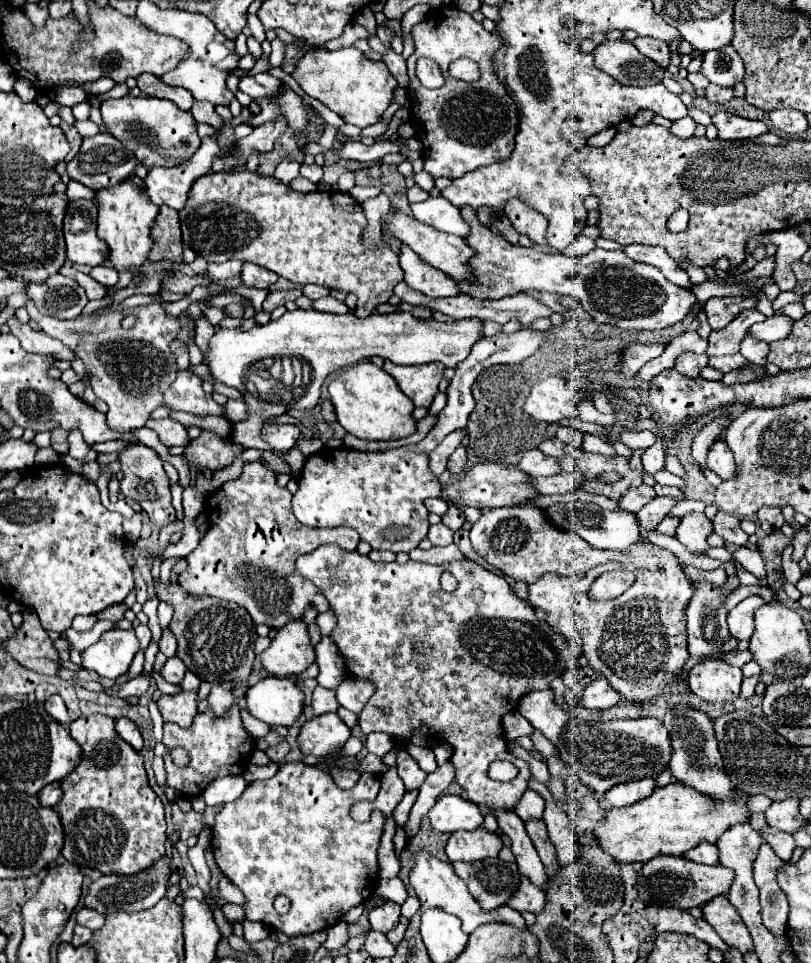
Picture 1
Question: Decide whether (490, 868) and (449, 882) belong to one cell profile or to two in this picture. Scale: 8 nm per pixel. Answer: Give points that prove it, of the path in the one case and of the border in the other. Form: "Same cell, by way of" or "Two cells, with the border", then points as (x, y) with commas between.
Two cells, with the border (451, 862), (456, 875), (466, 883), (468, 891), (475, 900), (480, 902), (483, 910), (491, 911), (496, 909), (496, 907), (507, 904)

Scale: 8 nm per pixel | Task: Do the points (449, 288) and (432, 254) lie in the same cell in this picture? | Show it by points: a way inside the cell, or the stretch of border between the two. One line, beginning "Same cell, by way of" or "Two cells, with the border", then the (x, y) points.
Two cells, with the border (402, 244), (408, 245), (428, 265), (443, 271), (459, 284)

